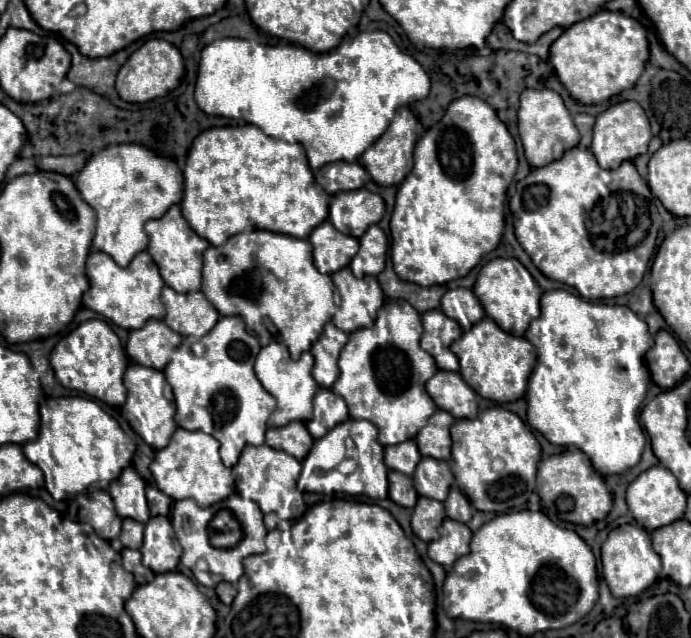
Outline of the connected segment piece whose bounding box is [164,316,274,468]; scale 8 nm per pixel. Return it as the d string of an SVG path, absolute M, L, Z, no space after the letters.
M222 316L210 334L202 338L186 336L182 344L172 352L168 366L164 368L166 380L176 398L176 424L190 430L190 390L192 390L192 430L204 430L220 442L222 462L232 468L244 446L264 444L268 430L268 416L274 410L274 398L262 390L254 374L254 362L260 344L246 332L246 324L238 316Z

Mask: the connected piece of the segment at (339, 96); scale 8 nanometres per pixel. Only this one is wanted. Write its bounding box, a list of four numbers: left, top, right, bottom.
[194,30,430,170]

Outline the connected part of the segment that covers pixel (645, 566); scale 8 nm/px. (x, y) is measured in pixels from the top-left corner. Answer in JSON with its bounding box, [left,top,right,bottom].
[601,524,662,598]

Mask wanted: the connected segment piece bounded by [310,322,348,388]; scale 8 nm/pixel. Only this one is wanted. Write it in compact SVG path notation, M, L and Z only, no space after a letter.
M328 322L324 326L322 336L310 348L310 352L314 354L314 360L316 360L312 376L322 388L330 388L340 374L338 356L340 356L342 346L346 344L346 340L348 340L348 334L338 330L332 322Z

